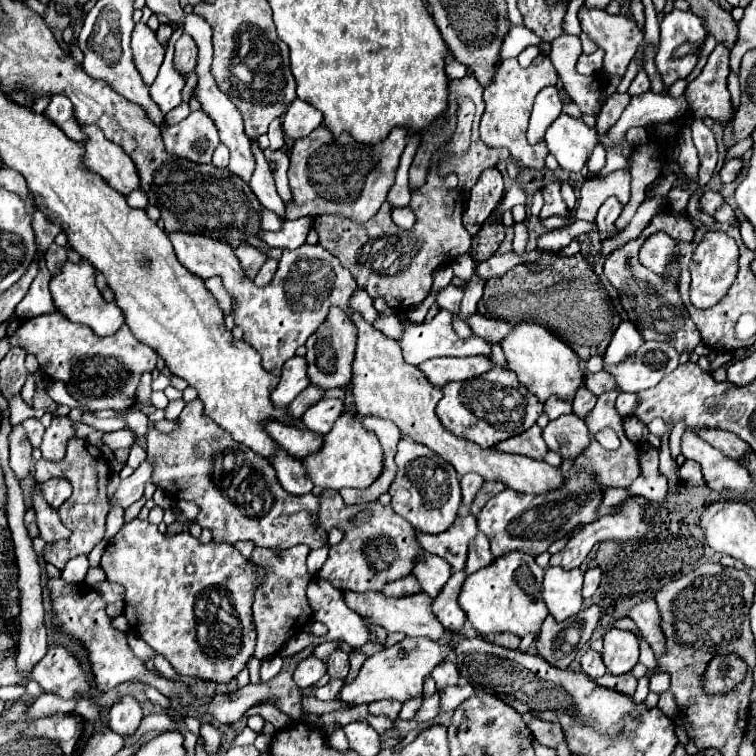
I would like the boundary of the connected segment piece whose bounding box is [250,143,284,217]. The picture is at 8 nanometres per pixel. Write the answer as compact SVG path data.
M252 143L252 149L256 155L256 171L252 175L250 187L264 208L284 217L284 202L277 192L274 175L268 167L268 161L264 159L264 153L258 149L256 143Z

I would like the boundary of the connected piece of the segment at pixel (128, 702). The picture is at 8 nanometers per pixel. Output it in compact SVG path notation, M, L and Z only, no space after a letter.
M130 695L120 697L120 699L114 703L114 707L110 709L110 713L108 713L110 729L112 729L114 733L122 735L122 737L132 735L132 733L138 729L142 717L144 717L144 715L142 715L140 703L138 703L134 697L130 697Z

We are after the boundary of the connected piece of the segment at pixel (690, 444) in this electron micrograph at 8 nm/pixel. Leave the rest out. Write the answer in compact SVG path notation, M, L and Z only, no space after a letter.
M684 431L682 435L682 455L700 463L706 477L706 485L714 491L744 491L754 487L754 481L748 471L744 471L744 467L740 467L734 459L724 457L716 447L712 447L692 431Z

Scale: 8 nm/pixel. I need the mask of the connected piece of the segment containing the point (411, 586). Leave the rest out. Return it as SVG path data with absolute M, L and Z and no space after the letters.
M414 575L396 579L396 581L384 585L384 595L392 595L392 597L396 597L396 595L414 595L418 591L420 591L420 585L418 585L418 579Z

